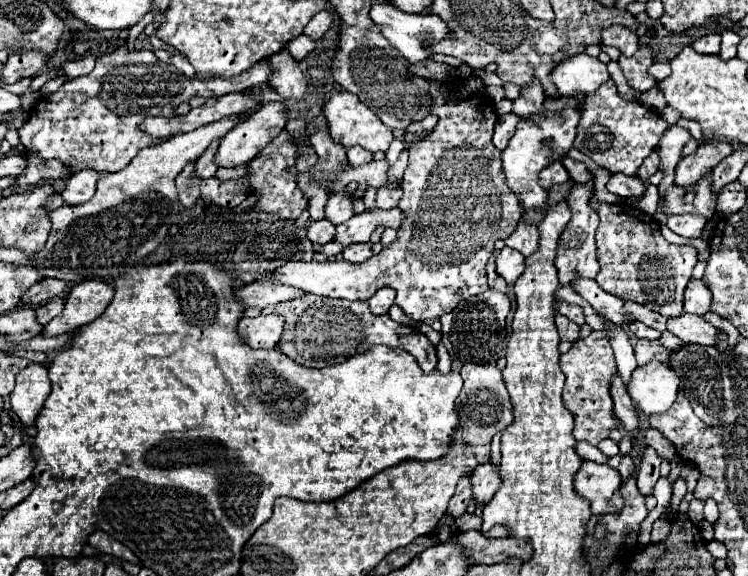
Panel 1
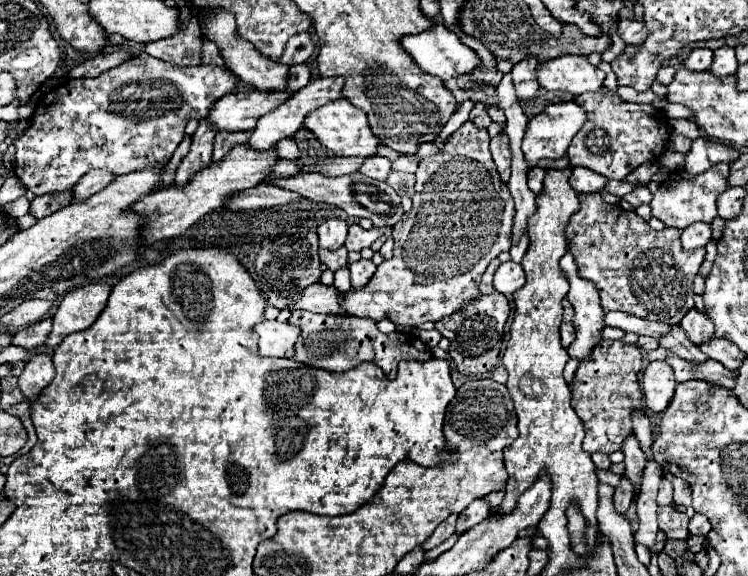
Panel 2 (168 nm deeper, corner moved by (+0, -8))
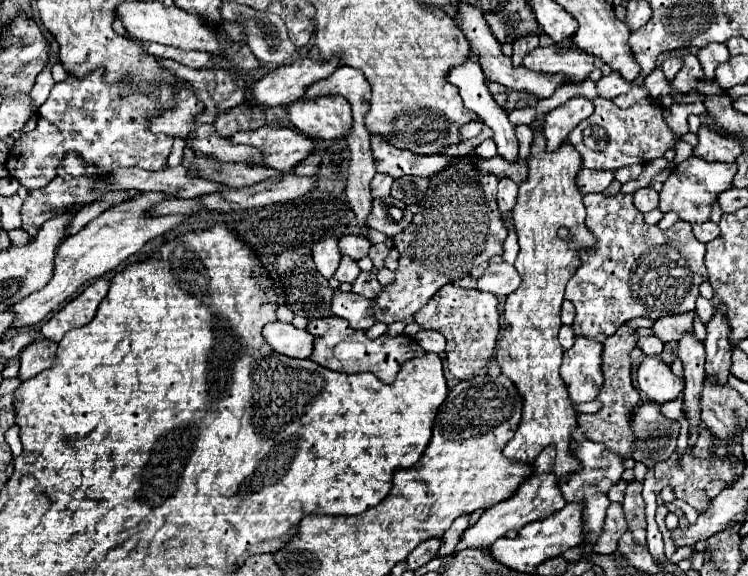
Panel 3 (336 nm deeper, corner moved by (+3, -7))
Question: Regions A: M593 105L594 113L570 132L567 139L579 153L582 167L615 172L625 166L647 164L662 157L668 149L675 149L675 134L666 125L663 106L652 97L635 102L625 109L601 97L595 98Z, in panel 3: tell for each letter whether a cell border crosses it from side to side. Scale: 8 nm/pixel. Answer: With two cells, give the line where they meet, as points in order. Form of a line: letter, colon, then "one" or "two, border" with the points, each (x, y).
A: one

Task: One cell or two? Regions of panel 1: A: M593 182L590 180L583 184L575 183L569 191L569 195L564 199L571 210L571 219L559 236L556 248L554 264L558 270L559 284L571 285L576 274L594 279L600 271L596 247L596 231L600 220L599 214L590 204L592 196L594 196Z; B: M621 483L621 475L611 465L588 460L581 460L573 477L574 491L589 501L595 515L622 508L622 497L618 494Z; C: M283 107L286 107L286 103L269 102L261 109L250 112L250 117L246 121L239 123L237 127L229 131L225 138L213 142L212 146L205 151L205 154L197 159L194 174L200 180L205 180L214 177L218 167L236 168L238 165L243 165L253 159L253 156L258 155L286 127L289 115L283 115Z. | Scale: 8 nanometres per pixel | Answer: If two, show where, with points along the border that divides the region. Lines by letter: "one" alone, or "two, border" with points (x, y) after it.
A: one
B: one
C: two, border (218, 142), (217, 148), (213, 153), (213, 161), (217, 167)

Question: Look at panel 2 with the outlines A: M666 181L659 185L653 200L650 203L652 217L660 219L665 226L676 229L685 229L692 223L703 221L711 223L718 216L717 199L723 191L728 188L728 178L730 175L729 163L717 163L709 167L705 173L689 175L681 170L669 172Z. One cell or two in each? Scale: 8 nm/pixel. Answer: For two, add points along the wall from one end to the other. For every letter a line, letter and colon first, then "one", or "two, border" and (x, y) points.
A: one

